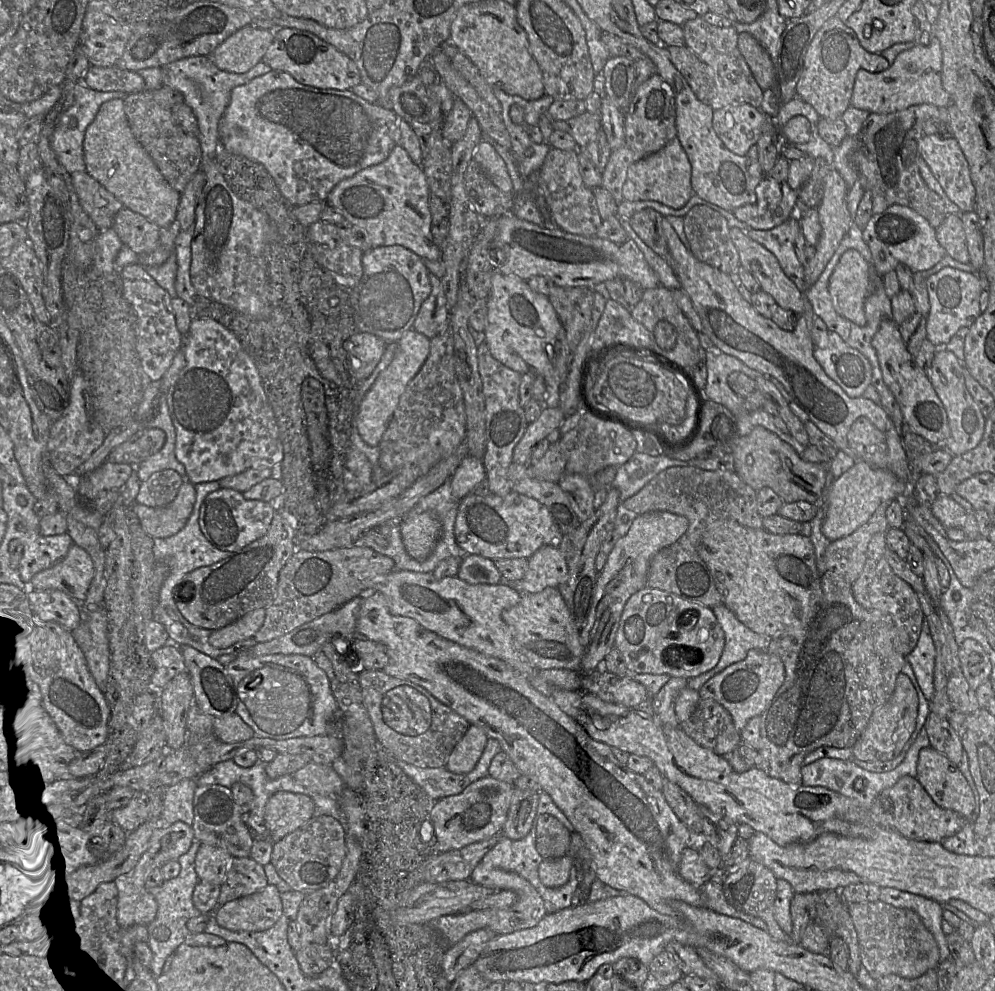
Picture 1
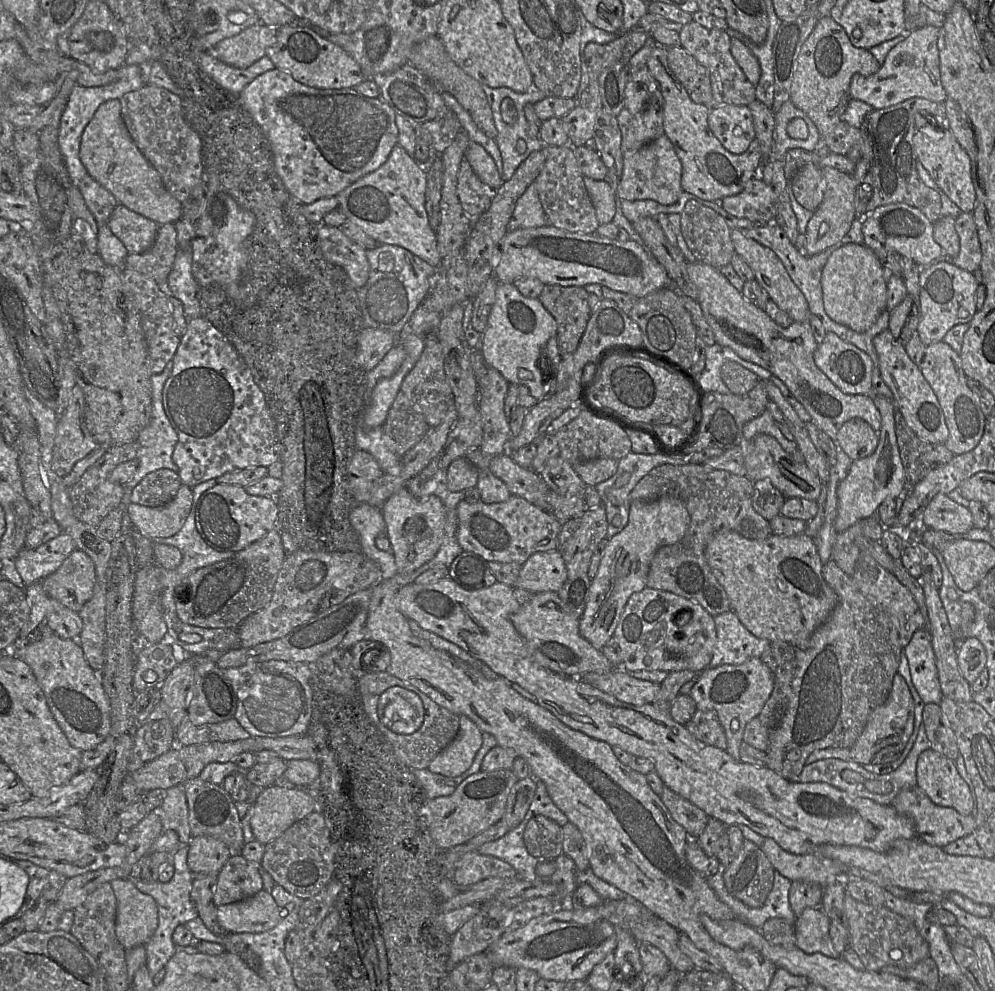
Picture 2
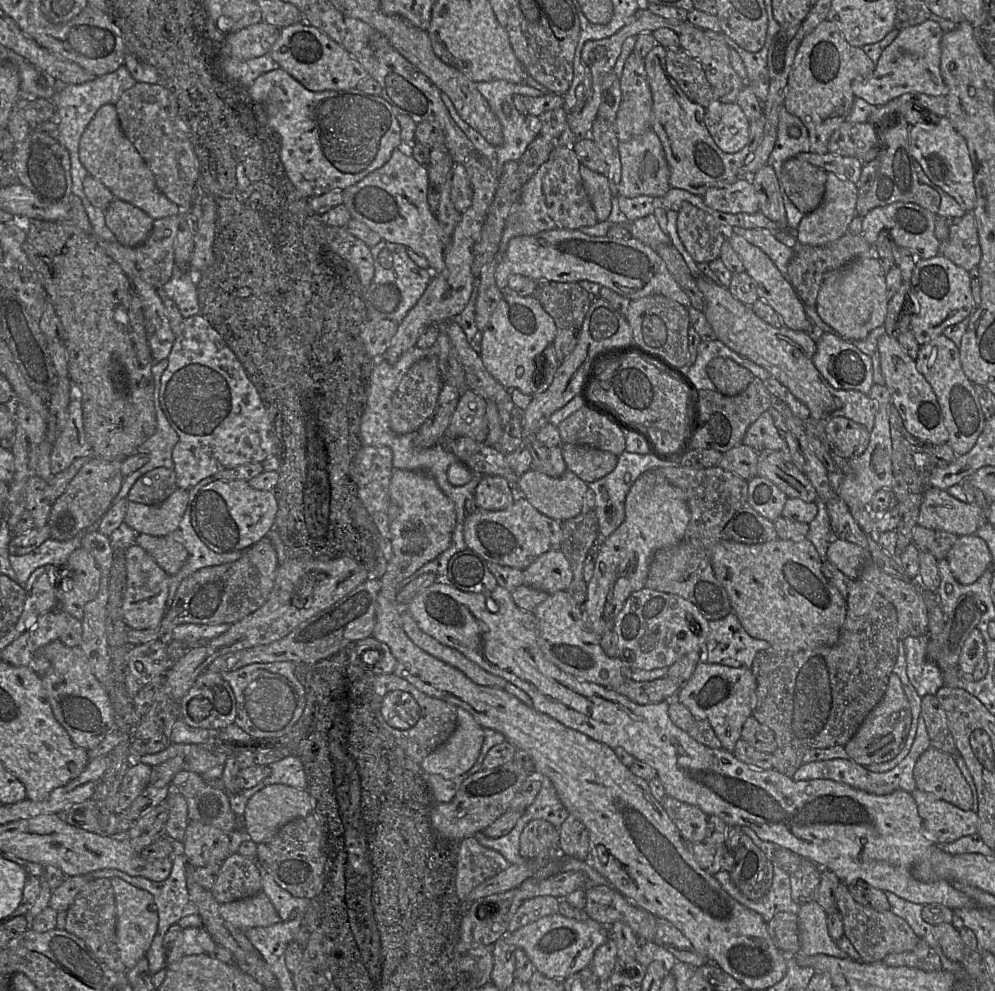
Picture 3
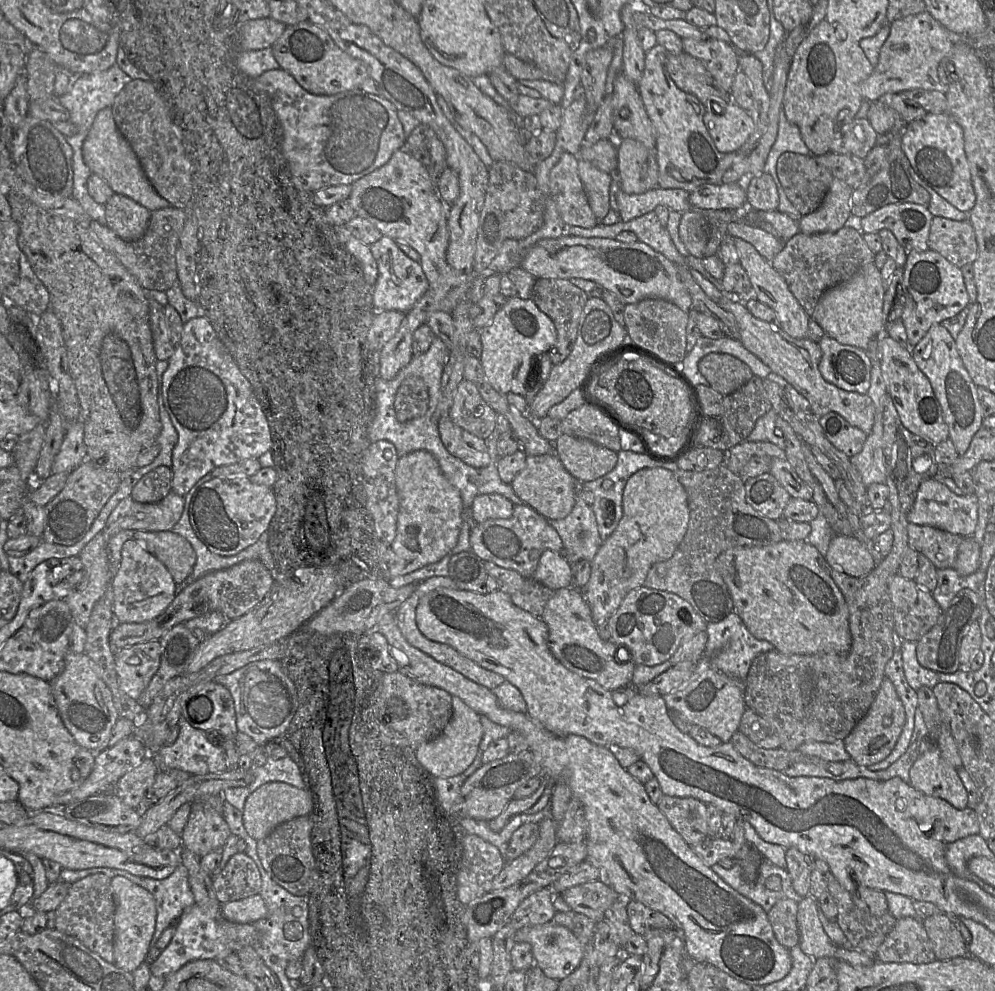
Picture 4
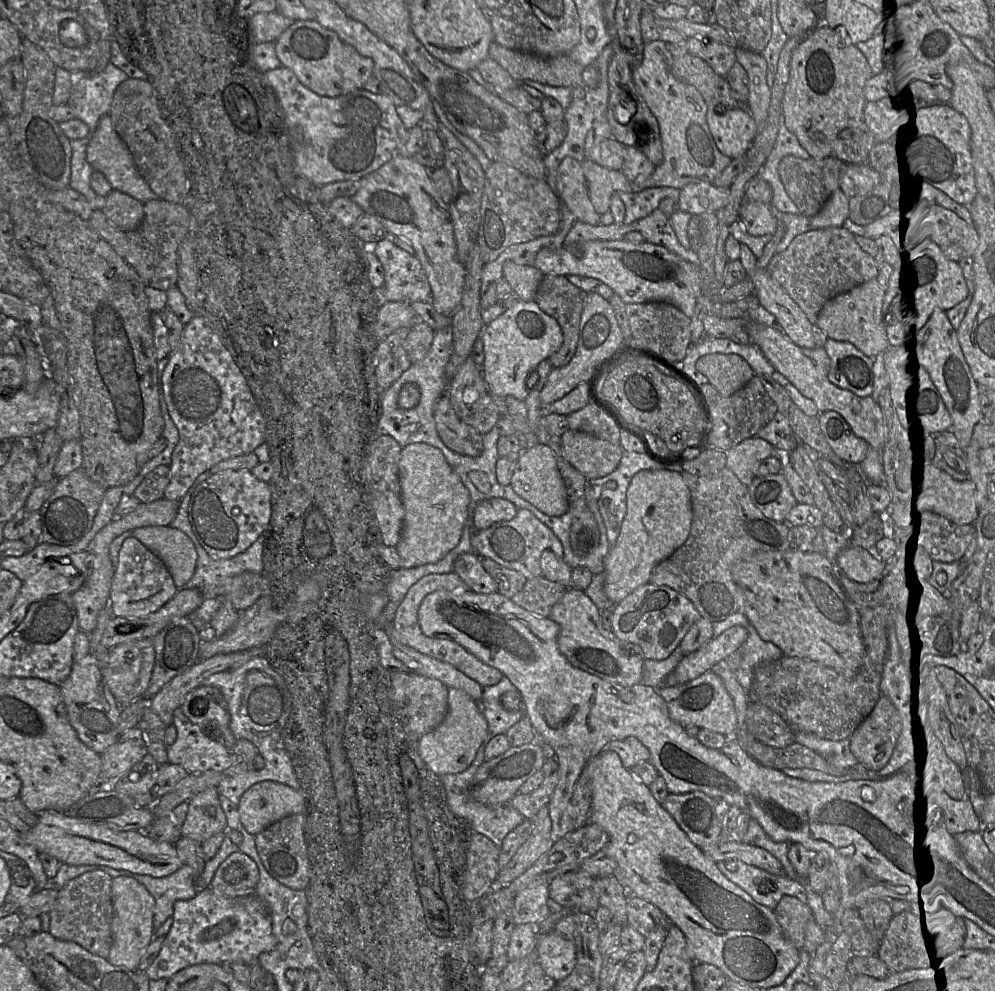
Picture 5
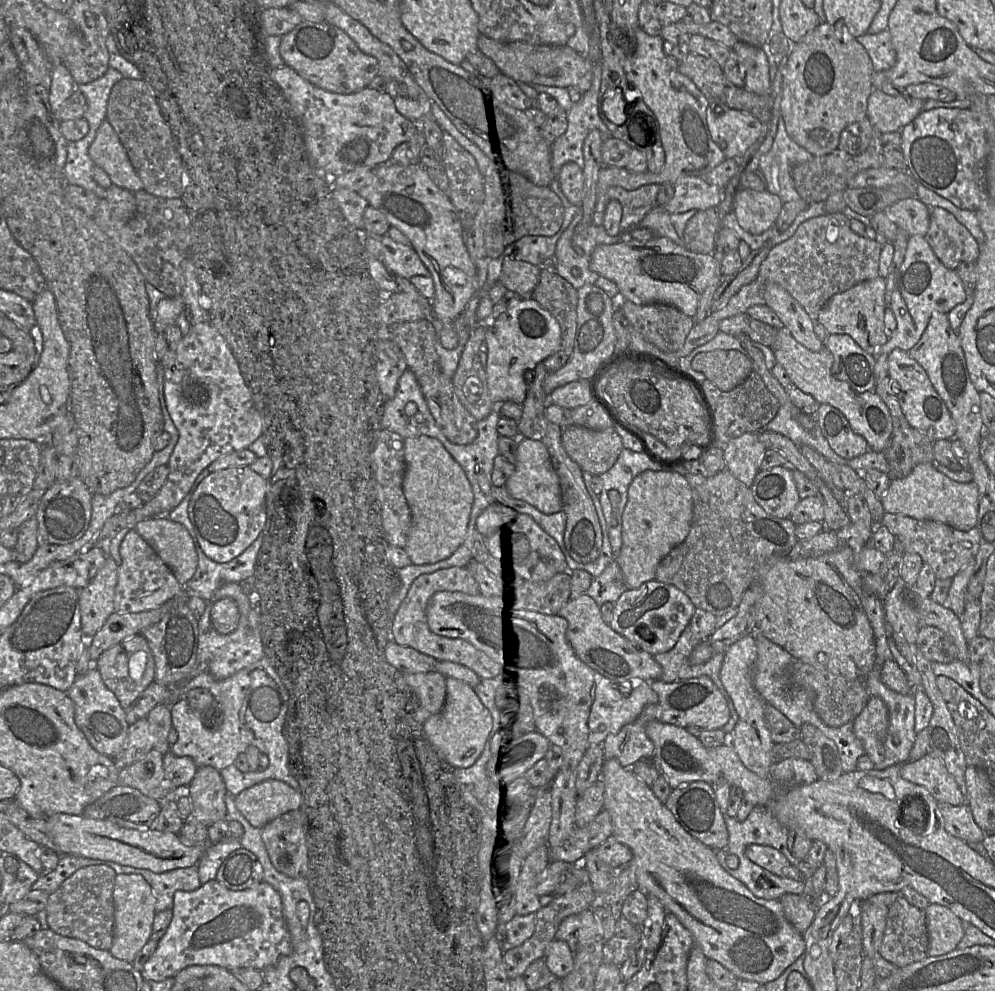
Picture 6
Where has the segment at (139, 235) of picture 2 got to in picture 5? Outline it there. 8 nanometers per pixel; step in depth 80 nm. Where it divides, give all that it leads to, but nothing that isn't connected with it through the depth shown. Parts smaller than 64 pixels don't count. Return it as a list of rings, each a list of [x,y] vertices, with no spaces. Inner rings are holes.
[[[118,190],[106,196],[102,209],[108,220],[117,228],[124,231],[137,229],[144,218],[144,203]]]

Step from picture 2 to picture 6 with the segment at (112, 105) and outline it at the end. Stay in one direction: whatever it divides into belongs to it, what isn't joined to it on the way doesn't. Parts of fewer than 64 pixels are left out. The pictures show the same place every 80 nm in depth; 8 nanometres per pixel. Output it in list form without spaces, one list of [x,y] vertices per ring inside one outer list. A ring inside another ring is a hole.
[[[107,119],[98,128],[88,152],[94,164],[107,173],[113,185],[132,193],[144,189],[143,182]]]

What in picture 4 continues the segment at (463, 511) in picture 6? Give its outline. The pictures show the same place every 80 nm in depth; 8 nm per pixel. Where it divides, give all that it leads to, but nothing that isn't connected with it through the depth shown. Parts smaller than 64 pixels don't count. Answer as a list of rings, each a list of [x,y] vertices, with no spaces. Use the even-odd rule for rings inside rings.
[[[416,450],[398,458],[395,482],[399,498],[396,535],[391,543],[395,554],[393,563],[387,565],[387,579],[409,574],[425,565],[440,561],[458,541],[462,526],[463,501],[460,491],[442,473],[435,457],[426,450]]]

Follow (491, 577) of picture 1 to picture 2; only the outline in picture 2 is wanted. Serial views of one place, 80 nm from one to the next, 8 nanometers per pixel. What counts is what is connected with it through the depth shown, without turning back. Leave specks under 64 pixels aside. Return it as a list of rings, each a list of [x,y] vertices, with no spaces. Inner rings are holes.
[[[463,551],[452,562],[448,578],[468,591],[489,588],[498,581],[488,563],[477,554]]]

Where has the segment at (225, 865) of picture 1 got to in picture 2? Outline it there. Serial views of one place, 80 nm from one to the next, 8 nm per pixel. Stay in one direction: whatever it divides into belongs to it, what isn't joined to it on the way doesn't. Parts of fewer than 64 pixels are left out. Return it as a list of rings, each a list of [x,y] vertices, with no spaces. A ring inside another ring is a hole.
[[[194,836],[188,843],[187,864],[193,875],[218,875],[230,856],[229,848],[211,836]]]

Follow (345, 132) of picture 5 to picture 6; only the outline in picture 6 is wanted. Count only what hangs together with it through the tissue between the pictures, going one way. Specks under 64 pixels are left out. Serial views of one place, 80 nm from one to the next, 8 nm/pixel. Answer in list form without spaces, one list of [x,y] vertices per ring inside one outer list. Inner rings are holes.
[[[286,65],[273,69],[271,77],[282,89],[300,123],[310,164],[328,179],[334,180],[337,176],[358,168],[375,169],[390,162],[394,149],[410,140],[418,130],[418,123],[400,114],[393,97],[387,92],[379,92],[367,86],[351,94],[333,93],[315,86]]]

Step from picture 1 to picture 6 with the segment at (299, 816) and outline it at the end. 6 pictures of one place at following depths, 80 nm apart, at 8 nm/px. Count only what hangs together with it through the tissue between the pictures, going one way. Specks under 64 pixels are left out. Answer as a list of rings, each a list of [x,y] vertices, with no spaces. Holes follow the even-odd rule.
[[[268,779],[234,797],[240,814],[254,827],[263,828],[276,817],[303,807],[303,795],[281,780]]]

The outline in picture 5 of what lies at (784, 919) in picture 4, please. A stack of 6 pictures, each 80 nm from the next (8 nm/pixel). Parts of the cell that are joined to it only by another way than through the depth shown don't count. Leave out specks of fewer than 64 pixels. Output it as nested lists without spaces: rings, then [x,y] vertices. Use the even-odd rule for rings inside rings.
[[[785,894],[774,908],[774,913],[784,938],[796,948],[803,948],[806,923],[814,917],[807,902]]]

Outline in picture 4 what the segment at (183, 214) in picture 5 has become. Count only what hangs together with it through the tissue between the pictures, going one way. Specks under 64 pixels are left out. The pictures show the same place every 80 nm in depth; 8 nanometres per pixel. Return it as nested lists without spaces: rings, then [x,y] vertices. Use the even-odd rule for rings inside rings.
[[[173,206],[152,211],[145,234],[133,242],[121,239],[106,224],[92,219],[88,222],[88,228],[104,248],[135,277],[144,290],[166,292],[177,280],[176,251],[186,219],[187,211]]]

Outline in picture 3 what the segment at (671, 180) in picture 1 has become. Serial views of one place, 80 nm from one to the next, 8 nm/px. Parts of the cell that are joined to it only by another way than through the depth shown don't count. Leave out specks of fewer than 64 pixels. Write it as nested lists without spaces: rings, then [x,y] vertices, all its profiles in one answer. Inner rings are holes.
[[[652,130],[618,145],[621,161],[621,180],[618,185],[618,195],[635,198],[637,196],[664,196],[671,188],[669,184],[670,170],[662,144]]]

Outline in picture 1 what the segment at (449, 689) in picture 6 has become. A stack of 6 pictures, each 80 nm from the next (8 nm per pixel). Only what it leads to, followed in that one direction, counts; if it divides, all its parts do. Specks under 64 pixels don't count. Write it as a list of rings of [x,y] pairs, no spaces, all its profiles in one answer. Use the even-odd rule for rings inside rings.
[[[470,725],[465,735],[451,752],[445,768],[455,774],[471,772],[483,753],[487,739],[481,729]]]

